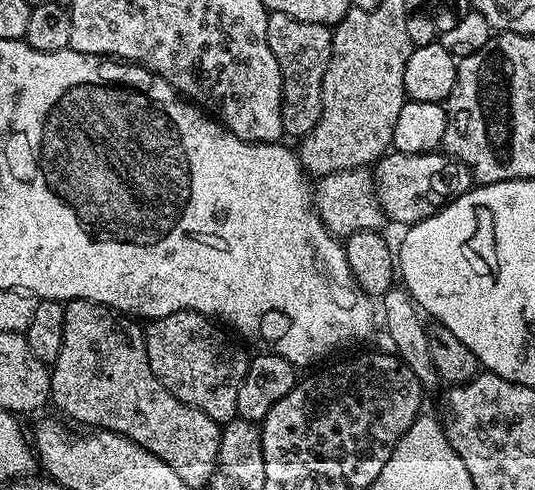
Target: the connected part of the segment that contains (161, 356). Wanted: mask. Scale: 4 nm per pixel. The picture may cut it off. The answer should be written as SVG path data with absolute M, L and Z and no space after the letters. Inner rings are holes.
M198 312L167 314L148 327L144 329L145 349L155 378L159 378L179 402L203 410L207 418L222 426L238 419L239 385L243 383L243 374L247 374L250 353L232 344L230 333L224 327Z

